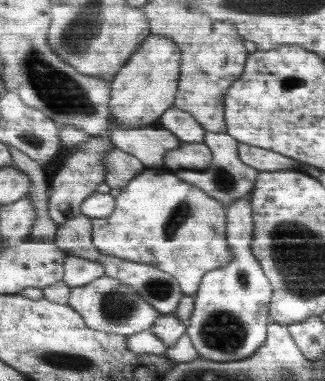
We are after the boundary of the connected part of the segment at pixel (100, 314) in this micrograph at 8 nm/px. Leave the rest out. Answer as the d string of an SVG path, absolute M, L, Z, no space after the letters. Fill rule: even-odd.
M107 275L87 285L71 288L68 304L80 312L89 328L126 336L154 327L161 314L152 304L141 299L137 291Z

